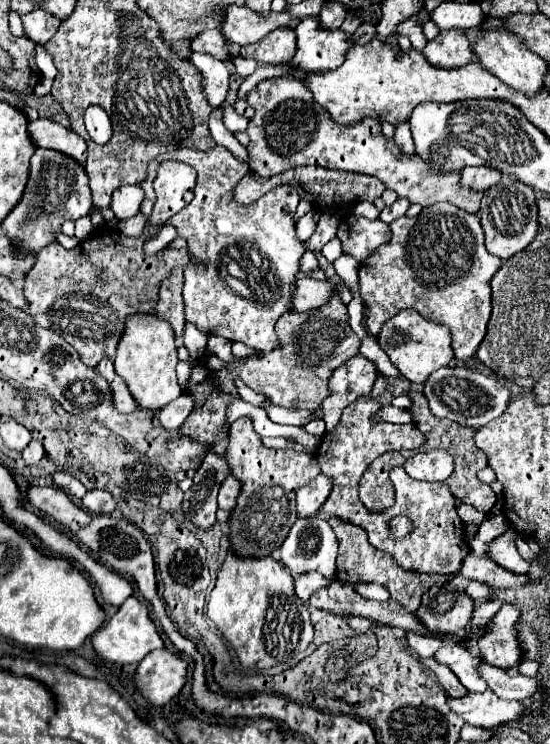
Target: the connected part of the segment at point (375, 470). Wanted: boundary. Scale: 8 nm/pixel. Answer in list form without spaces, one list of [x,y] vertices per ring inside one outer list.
[[[411,451],[385,453],[377,457],[369,469],[363,473],[359,483],[359,499],[371,511],[383,511],[395,501],[395,487],[389,479],[389,471],[395,467],[403,467],[403,463],[411,457]]]

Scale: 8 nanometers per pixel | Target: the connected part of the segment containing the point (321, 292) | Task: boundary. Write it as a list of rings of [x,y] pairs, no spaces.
[[[311,277],[297,279],[297,283],[293,285],[293,297],[291,297],[293,311],[317,309],[317,307],[325,305],[325,301],[331,297],[331,293],[333,293],[333,289],[325,281],[317,281]]]

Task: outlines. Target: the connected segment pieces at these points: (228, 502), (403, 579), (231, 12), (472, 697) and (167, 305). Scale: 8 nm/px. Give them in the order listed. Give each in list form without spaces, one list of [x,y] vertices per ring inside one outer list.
[[[227,475],[219,487],[219,497],[217,497],[217,503],[219,503],[219,509],[227,509],[231,511],[233,507],[233,501],[237,499],[237,479],[233,475]]]
[[[337,517],[329,519],[329,525],[333,527],[337,541],[339,541],[339,557],[337,557],[337,579],[343,583],[379,583],[383,587],[389,589],[391,599],[395,599],[397,603],[401,603],[405,609],[409,609],[411,613],[417,611],[419,607],[419,599],[421,595],[437,581],[435,575],[421,575],[421,573],[409,573],[405,569],[401,569],[387,553],[375,549],[369,541],[367,541],[367,533],[365,529],[345,523]]]
[[[227,5],[223,15],[225,21],[221,25],[221,33],[229,43],[239,43],[239,45],[255,43],[277,27],[297,27],[299,23],[299,19],[291,19],[285,11],[261,17],[249,11],[247,7],[237,7],[237,5]]]
[[[493,691],[469,693],[463,699],[449,699],[449,709],[459,715],[465,723],[475,727],[497,727],[501,723],[513,723],[523,715],[523,705],[517,701],[499,699]]]
[[[173,269],[171,277],[161,283],[155,315],[173,327],[179,339],[185,329],[185,303],[183,303],[183,269]]]

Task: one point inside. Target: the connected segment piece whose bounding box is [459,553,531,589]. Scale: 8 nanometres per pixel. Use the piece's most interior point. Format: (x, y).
(481, 569)

